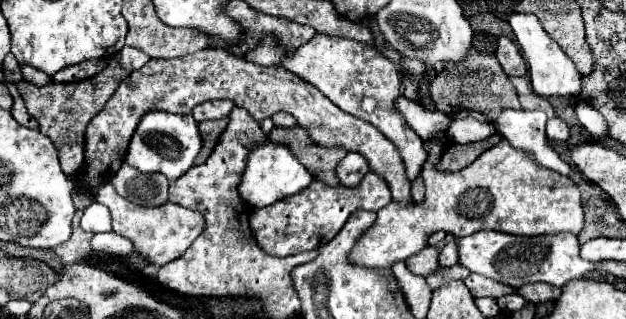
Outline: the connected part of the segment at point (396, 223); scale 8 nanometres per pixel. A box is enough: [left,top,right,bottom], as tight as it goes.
[350,95,584,269]

